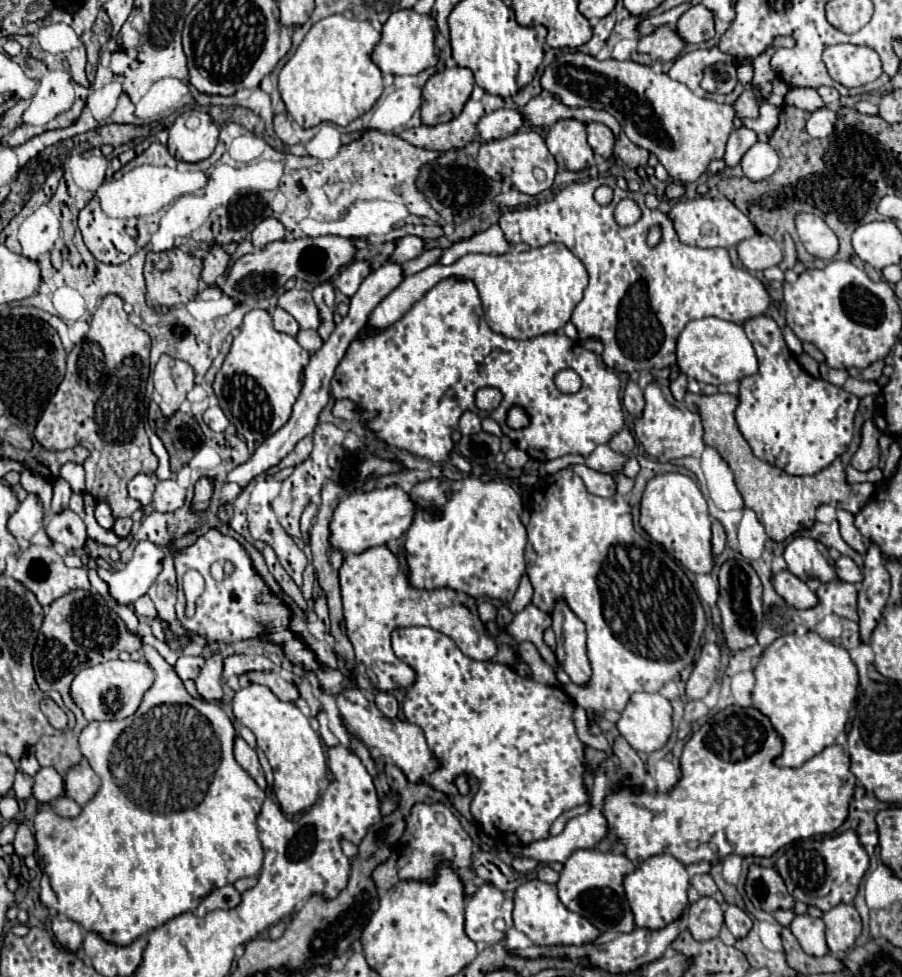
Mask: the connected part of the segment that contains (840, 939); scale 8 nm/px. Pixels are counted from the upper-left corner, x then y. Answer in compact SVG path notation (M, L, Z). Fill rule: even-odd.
M836 905L828 913L824 913L822 919L826 923L826 943L832 953L846 951L854 945L862 929L862 921L854 905Z

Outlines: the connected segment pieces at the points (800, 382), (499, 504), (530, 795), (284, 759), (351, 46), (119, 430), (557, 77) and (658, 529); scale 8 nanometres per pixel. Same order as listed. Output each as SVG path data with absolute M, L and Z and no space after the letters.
M772 317L750 319L744 323L744 331L756 349L760 369L756 375L744 377L740 385L740 405L736 409L740 433L756 457L790 475L814 475L822 471L830 465L830 457L840 457L852 441L858 397L808 375L788 351L782 329Z
M466 477L462 481L428 479L414 485L410 491L416 503L416 517L406 537L406 559L410 565L410 583L418 589L450 587L464 591L472 597L494 597L500 601L512 601L520 577L524 575L524 549L526 527L520 521L522 497L520 493L502 481L480 481L478 477Z
M406 627L406 629L396 629L392 633L392 649L394 653L404 661L408 663L414 671L416 671L416 683L408 689L406 693L406 699L402 703L402 711L406 715L406 719L418 727L422 727L424 735L426 735L426 741L428 741L428 747L434 755L434 759L438 759L438 767L436 771L430 773L430 777L426 777L426 783L432 785L436 791L444 793L446 797L452 797L452 795L458 795L458 787L456 787L456 779L466 775L466 777L472 777L474 781L478 781L478 789L472 797L472 805L470 805L470 813L474 817L474 823L490 837L494 839L496 845L502 845L502 847L526 847L534 841L540 841L540 839L546 839L550 837L550 827L552 823L568 809L574 809L578 805L584 805L590 801L590 793L584 785L584 743L578 739L578 733L576 733L576 727L574 727L574 719L572 719L572 713L574 713L574 703L572 699L558 687L550 687L550 685L542 685L534 679L526 679L526 677L520 677L516 671L512 673L512 667L508 665L502 665L502 663L490 663L490 661L474 661L470 657L466 657L458 647L456 643L440 633L440 631L434 631L430 627Z
M248 685L236 691L232 699L234 717L246 725L258 741L258 747L266 753L274 769L274 793L284 813L294 815L310 807L318 795L326 777L326 755L320 735L310 727L310 721L294 703L284 703L264 685Z
M330 15L312 25L278 77L286 109L300 127L314 127L322 121L344 127L372 109L384 89L382 73L372 63L372 51L380 37L370 21L348 19L344 15Z
M106 295L90 319L90 331L78 355L68 355L66 377L34 429L38 443L50 451L64 451L74 445L90 451L84 461L86 493L96 501L106 501L114 517L130 517L142 509L136 499L128 497L126 485L136 473L152 475L158 467L158 457L150 449L142 415L138 413L138 391L144 391L144 381L150 373L150 341L146 331L130 323L124 301L118 295Z
M580 51L562 53L544 69L540 85L550 95L558 97L566 107L606 109L610 115L614 115L618 119L618 123L622 125L624 133L628 135L628 139L632 143L658 155L660 163L668 169L670 177L676 183L696 181L706 171L706 167L712 159L724 157L726 141L732 131L734 109L730 105L720 105L716 101L708 101L708 99L692 93L684 83L670 79L666 73L654 73L648 65L640 65L634 61L616 61L616 59L598 61L596 57L580 53Z
M662 473L648 481L642 503L640 503L640 525L642 529L664 549L676 557L692 573L710 573L714 567L710 551L710 513L698 485L682 473Z

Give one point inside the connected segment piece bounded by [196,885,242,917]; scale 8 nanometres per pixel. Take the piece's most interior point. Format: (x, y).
(227, 897)

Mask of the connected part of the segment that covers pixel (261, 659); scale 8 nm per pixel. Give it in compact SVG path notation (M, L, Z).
M228 655L224 659L224 671L222 677L228 679L232 675L240 677L250 671L270 671L272 661L264 655Z

